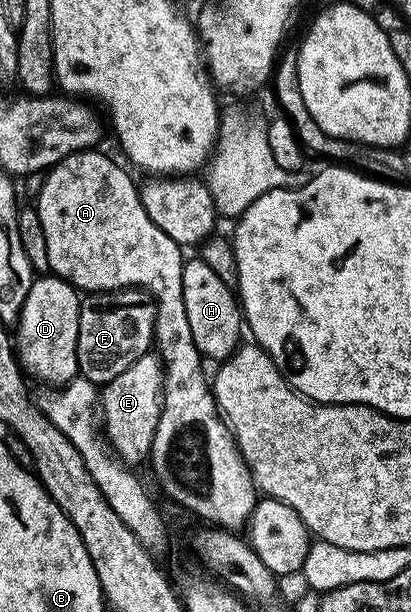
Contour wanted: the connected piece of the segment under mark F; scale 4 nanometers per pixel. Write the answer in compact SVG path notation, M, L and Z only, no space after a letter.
M141 287L87 294L79 309L78 375L95 385L105 385L112 377L120 377L128 365L140 361L151 350L157 312L154 298Z

